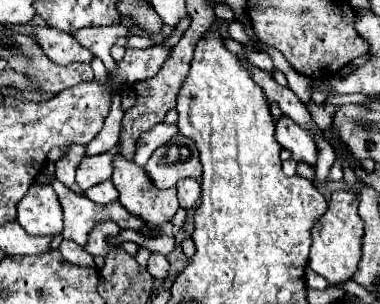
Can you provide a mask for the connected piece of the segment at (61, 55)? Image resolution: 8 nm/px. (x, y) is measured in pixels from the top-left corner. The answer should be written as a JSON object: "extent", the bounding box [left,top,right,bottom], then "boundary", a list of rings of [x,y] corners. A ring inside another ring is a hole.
{"extent":[36,27,94,65],"boundary":[[[38,27],[36,37],[38,37],[44,53],[48,55],[48,59],[58,65],[70,65],[70,63],[78,63],[78,61],[90,63],[94,59],[94,55],[88,49],[84,49],[72,35],[62,33],[58,29]]]}

